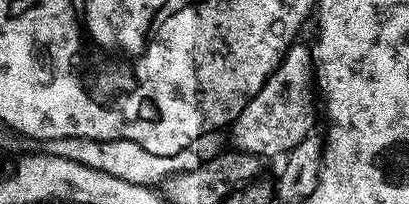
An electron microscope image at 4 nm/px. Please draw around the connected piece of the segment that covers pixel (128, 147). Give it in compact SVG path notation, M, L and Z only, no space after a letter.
M54 139L51 143L52 154L59 157L67 157L71 161L79 161L83 165L91 165L91 169L101 169L103 173L111 173L115 177L131 179L135 185L161 185L171 175L178 175L180 171L190 171L202 163L202 156L196 155L196 150L186 149L174 155L160 155L159 153L147 153L143 145L135 145L135 141L126 139Z

